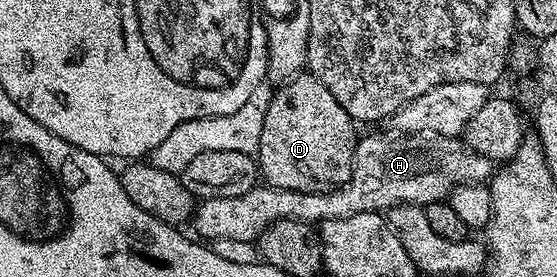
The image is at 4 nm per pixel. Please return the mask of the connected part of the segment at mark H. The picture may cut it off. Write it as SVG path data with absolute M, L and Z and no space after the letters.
M372 132L357 139L352 178L331 192L295 192L257 186L246 194L200 200L195 205L190 227L204 242L218 238L256 242L270 224L280 219L300 220L316 226L325 220L346 218L350 214L383 213L397 204L423 206L445 199L458 184L483 184L493 175L493 161L468 147L463 139L435 134L388 132Z

